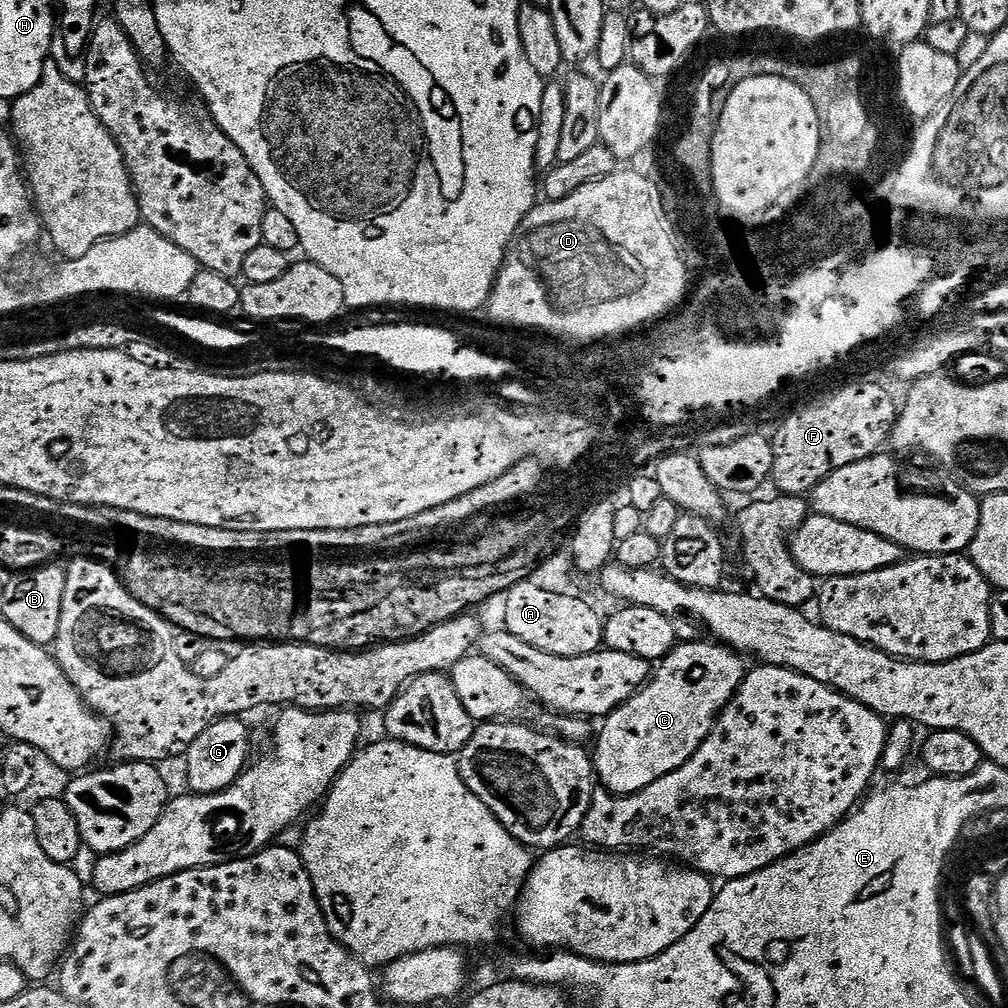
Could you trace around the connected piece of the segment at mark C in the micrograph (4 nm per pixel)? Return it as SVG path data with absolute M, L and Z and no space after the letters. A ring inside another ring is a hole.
M689 639L689 644L677 643L676 647L655 665L647 684L636 692L622 706L615 708L609 716L603 717L600 737L594 748L594 767L597 781L616 796L629 796L641 792L646 786L658 782L666 774L678 770L702 746L704 739L712 733L717 718L724 713L724 707L734 698L740 683L746 675L744 660L739 651L727 644L712 640L698 642Z

